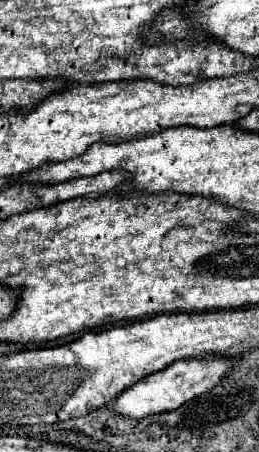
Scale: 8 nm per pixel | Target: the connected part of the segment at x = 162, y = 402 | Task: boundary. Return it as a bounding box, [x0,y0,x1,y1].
[110,359,234,419]

